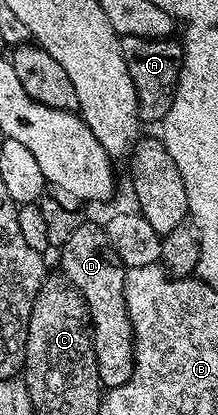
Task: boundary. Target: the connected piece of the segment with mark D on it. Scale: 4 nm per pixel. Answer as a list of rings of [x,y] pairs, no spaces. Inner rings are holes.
[[[92,220],[82,222],[79,228],[75,228],[75,232],[71,232],[71,237],[59,247],[59,254],[61,254],[60,273],[65,275],[67,281],[81,293],[83,300],[89,305],[89,325],[95,348],[95,364],[99,368],[99,380],[102,387],[111,390],[119,388],[127,384],[127,380],[131,380],[133,375],[133,325],[125,307],[125,293],[123,292],[126,267],[122,266],[115,256],[105,235],[104,225],[97,223],[96,226]]]

